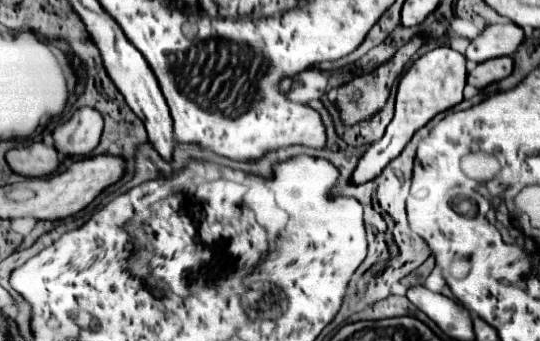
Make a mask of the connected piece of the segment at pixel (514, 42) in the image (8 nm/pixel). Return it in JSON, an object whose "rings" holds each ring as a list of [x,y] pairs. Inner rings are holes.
{"rings":[[[513,22],[489,24],[485,32],[467,46],[467,58],[479,64],[499,56],[513,56],[513,52],[521,46],[523,36],[523,28]]]}

